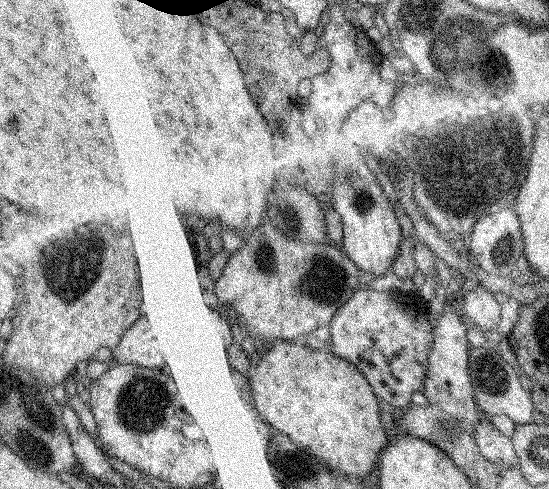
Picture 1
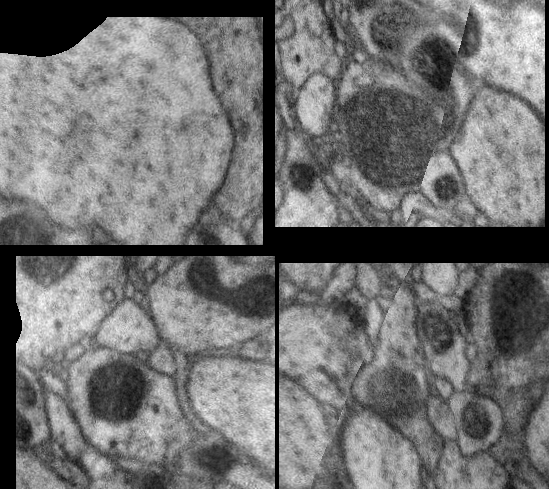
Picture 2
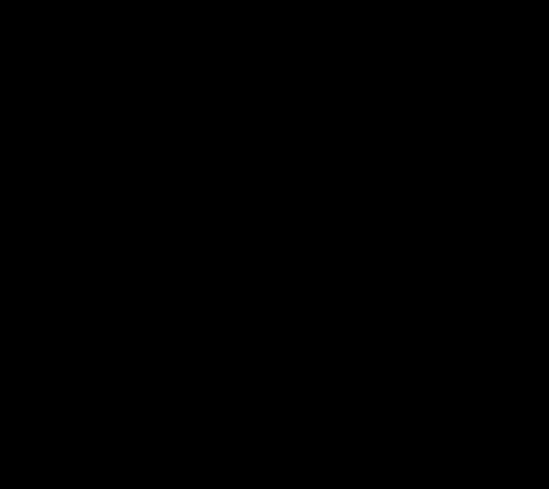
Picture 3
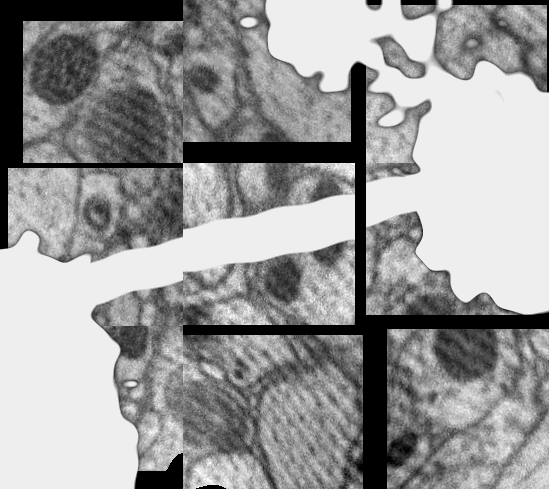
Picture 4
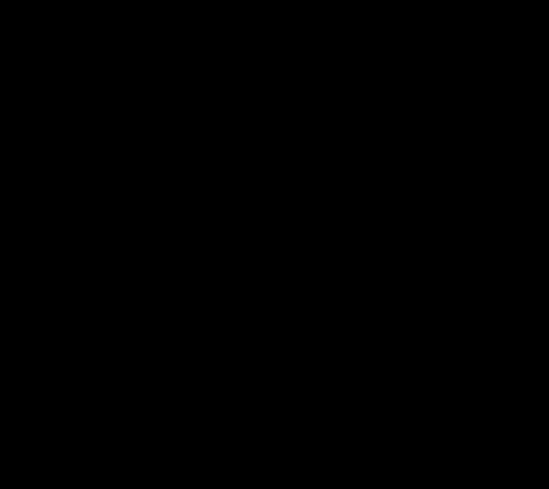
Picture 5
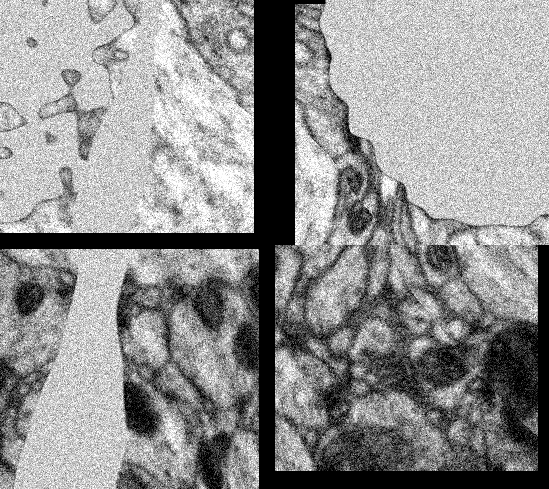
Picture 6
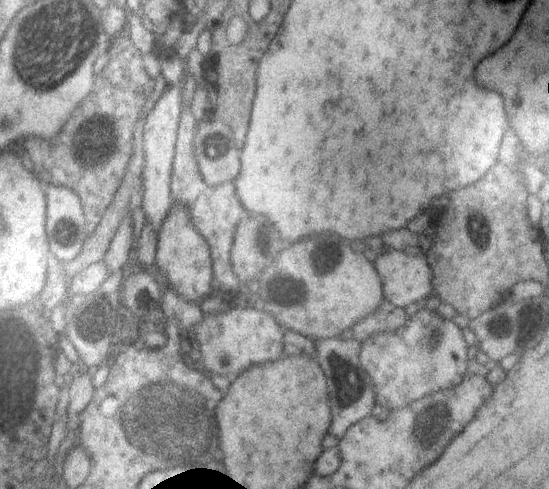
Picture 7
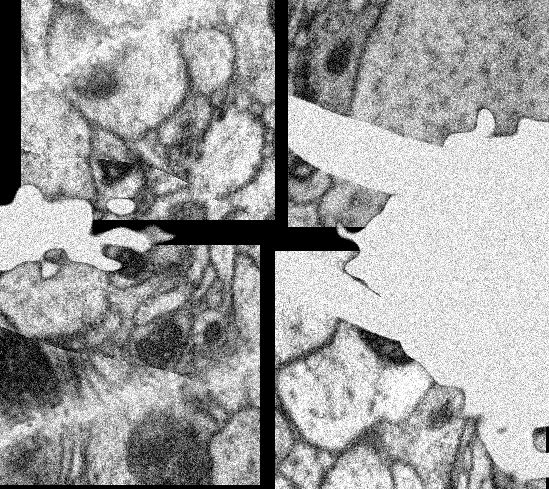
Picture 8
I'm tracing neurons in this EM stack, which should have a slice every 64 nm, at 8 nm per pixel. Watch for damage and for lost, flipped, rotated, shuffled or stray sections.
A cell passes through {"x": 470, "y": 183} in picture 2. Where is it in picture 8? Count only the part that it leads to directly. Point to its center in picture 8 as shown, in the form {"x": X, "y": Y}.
{"x": 54, "y": 296}

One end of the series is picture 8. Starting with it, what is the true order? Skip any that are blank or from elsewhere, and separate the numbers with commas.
8, 7, 6, 4, 2, 1

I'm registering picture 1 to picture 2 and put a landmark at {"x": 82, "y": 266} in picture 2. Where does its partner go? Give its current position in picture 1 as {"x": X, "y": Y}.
{"x": 103, "y": 283}

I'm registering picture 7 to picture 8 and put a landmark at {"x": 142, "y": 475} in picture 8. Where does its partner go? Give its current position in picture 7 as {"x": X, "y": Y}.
{"x": 141, "y": 446}

